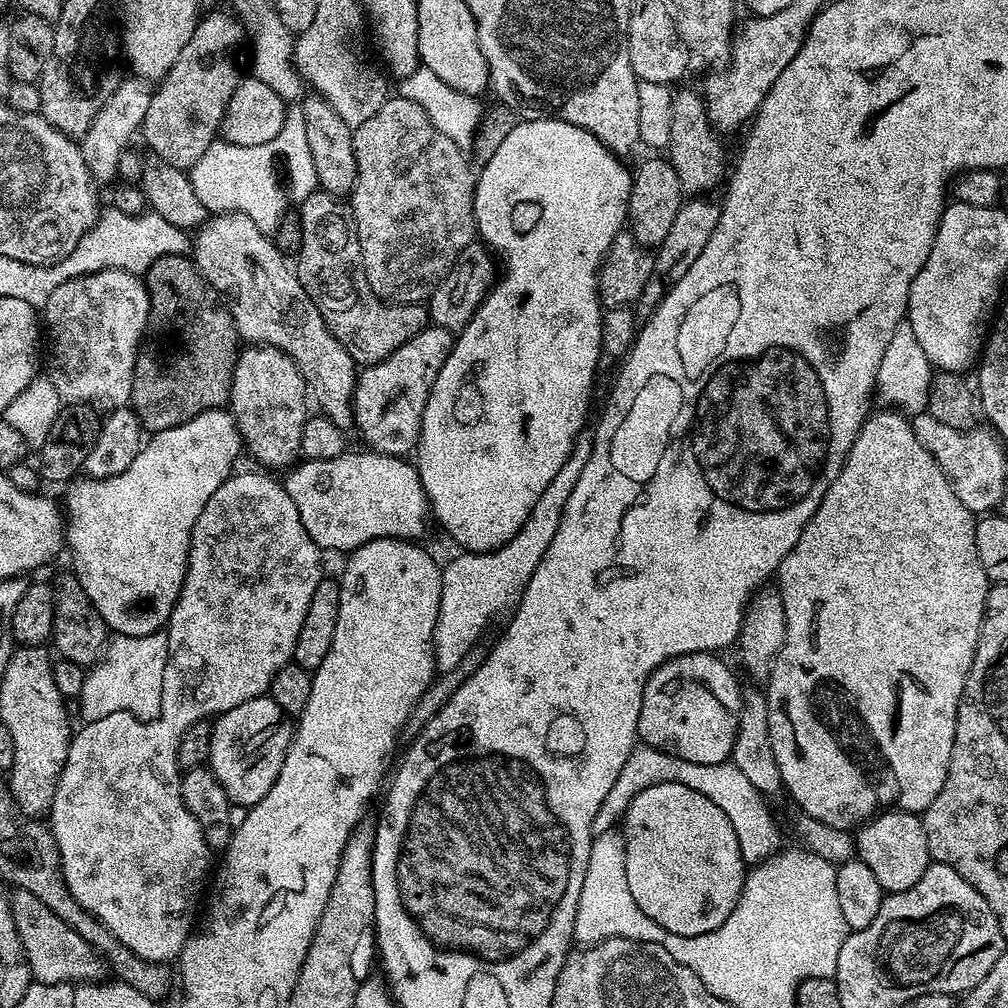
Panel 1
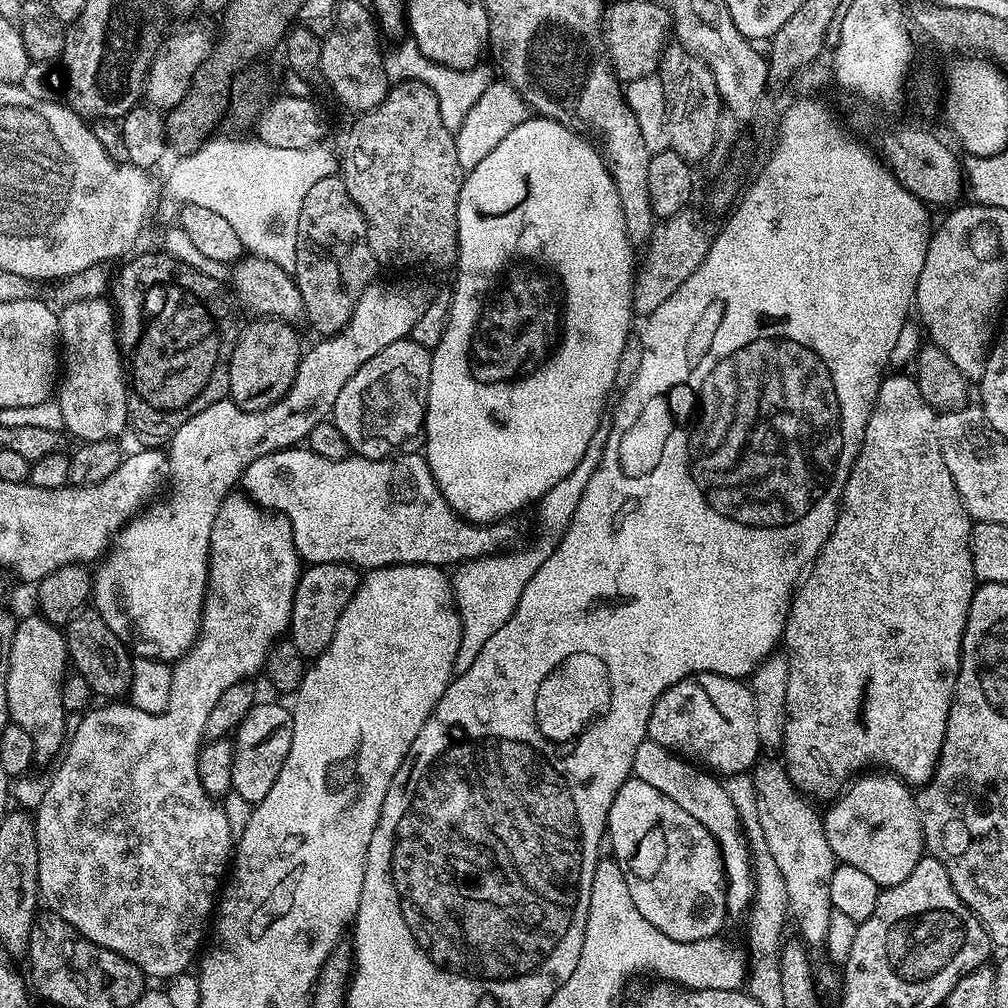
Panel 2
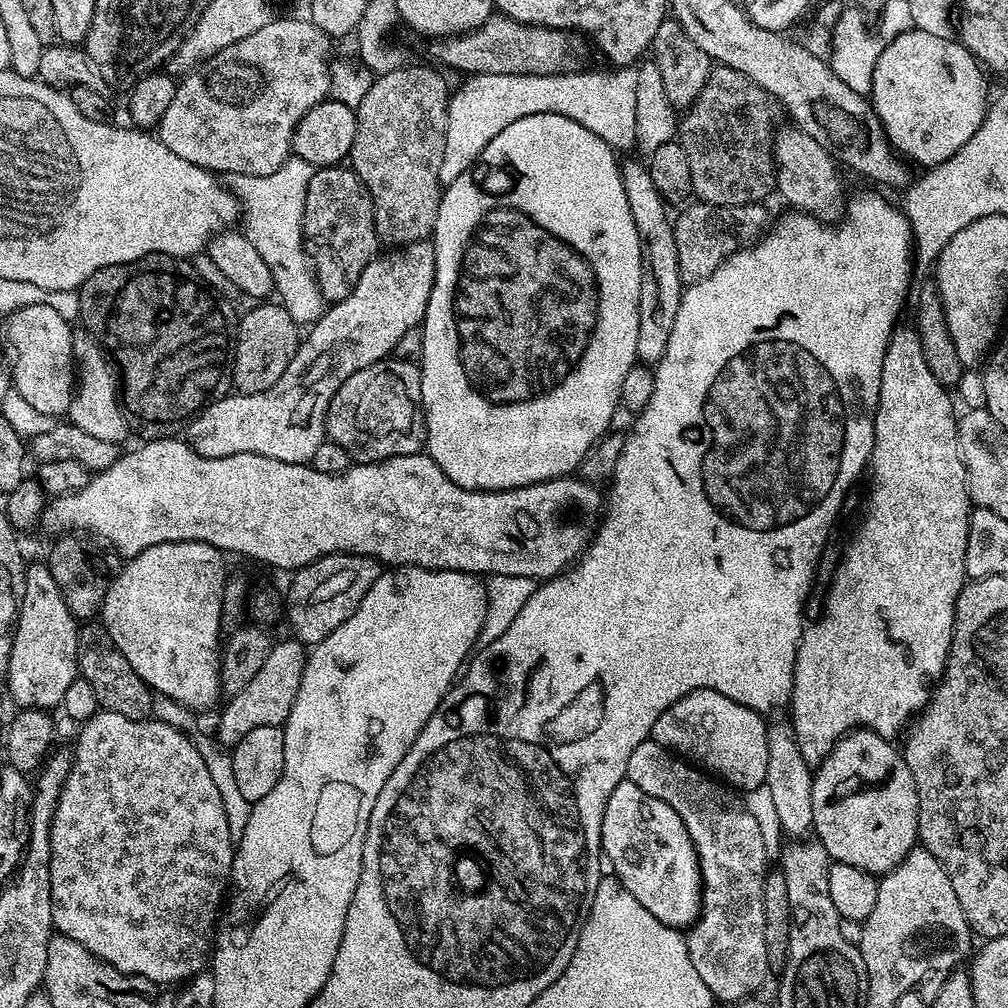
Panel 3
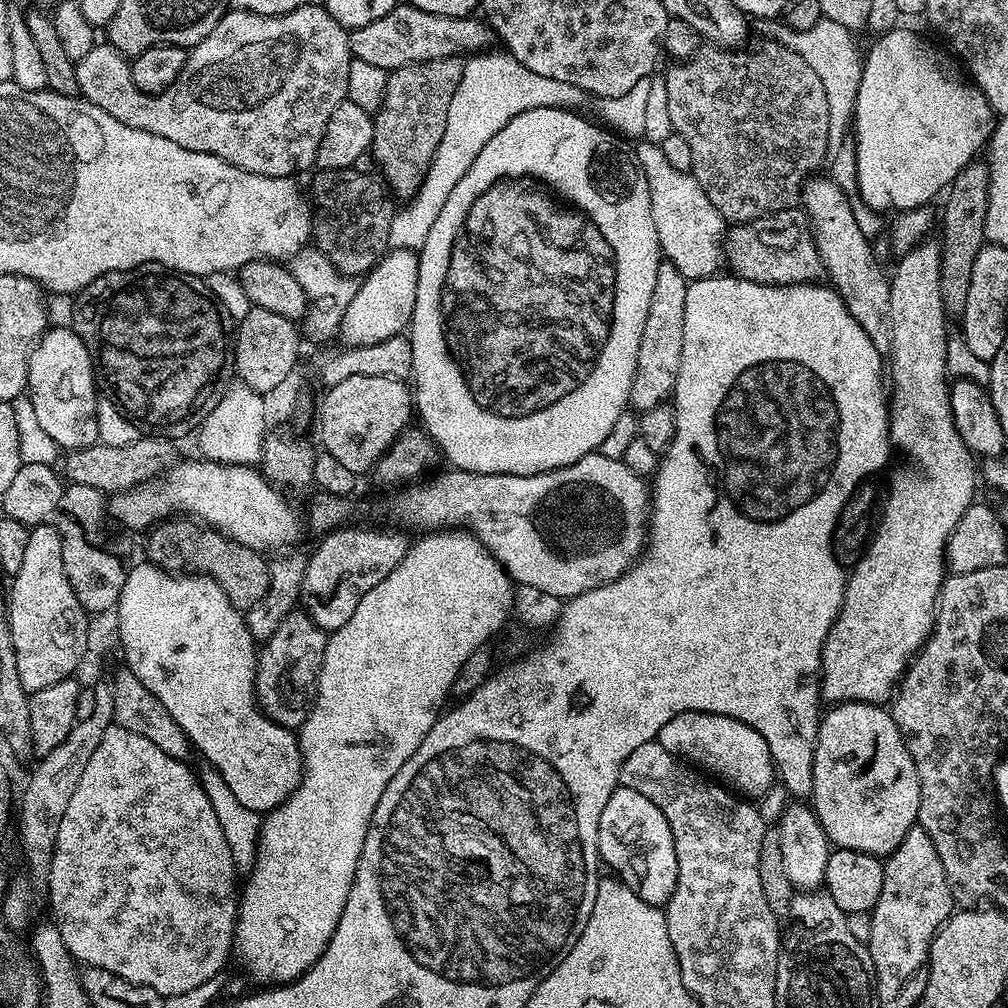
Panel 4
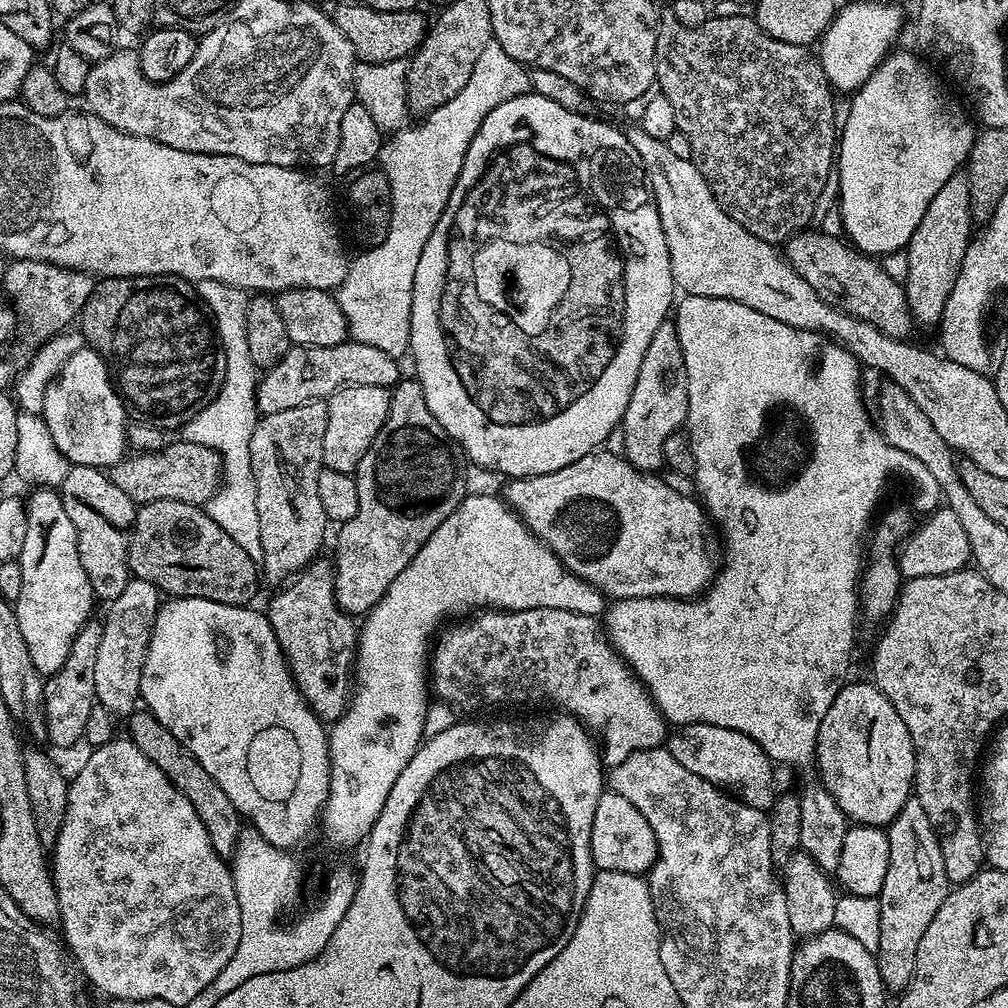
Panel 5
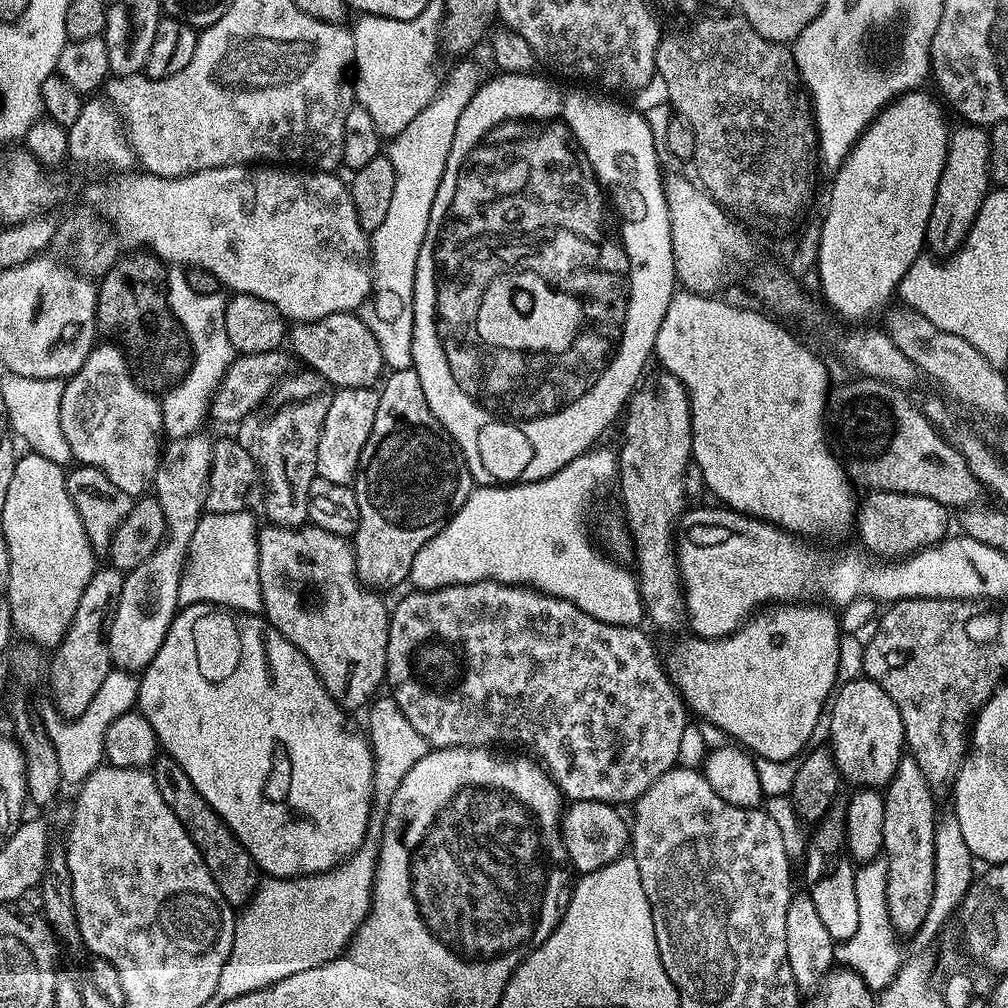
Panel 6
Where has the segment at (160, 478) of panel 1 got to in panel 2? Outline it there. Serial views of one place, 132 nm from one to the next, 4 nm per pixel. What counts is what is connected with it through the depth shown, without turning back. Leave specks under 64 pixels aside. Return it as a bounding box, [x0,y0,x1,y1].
[90,283,430,662]

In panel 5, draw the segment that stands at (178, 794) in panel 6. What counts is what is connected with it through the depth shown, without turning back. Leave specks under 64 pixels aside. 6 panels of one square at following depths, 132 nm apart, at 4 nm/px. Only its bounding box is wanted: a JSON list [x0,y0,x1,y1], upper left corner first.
[126,710,242,858]

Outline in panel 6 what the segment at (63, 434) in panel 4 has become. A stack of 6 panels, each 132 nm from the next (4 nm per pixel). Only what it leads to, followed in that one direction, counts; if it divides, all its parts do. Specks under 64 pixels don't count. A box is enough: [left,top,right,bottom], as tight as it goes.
[62,343,164,498]

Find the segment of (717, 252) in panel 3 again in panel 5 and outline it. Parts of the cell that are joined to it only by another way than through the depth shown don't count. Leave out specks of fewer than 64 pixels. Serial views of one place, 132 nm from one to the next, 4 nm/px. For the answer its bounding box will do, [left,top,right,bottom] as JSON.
[782,230,914,340]

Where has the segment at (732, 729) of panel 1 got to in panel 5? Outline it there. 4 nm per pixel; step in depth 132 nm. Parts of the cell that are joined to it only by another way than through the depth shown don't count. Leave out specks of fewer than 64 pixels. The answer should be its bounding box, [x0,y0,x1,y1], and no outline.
[666,724,774,810]

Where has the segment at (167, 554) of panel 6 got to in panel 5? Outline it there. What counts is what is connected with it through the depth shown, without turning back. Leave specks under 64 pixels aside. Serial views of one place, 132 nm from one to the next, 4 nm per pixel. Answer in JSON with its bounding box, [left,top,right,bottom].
[94,578,162,718]

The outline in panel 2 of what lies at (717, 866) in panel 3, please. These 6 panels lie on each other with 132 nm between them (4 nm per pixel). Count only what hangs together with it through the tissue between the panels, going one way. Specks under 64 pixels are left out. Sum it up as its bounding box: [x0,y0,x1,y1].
[632,739,755,917]

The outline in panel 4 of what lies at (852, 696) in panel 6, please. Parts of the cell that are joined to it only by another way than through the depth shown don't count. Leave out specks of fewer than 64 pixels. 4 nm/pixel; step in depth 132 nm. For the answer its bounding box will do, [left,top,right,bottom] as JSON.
[810,700,920,858]

